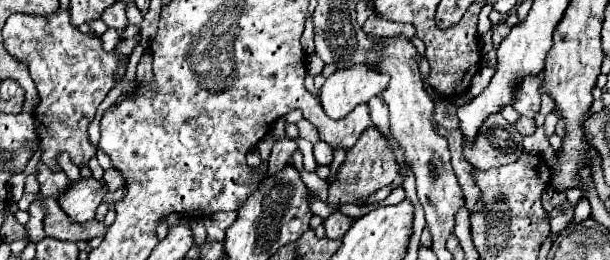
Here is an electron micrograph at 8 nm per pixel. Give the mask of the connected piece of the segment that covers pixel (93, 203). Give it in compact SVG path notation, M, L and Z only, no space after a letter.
M94 177L80 179L78 183L72 183L66 195L58 197L58 203L66 211L66 215L74 219L74 223L86 223L94 219L94 213L106 193L108 185L104 181L96 181Z

